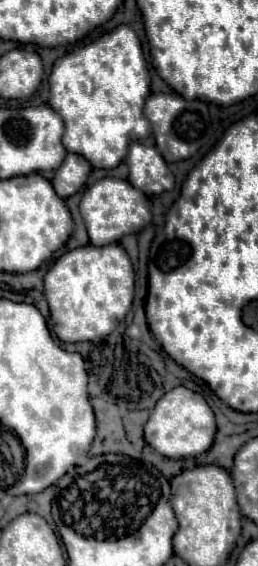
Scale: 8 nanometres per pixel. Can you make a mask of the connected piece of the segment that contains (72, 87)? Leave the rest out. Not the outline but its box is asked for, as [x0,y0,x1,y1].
[48,26,150,168]

